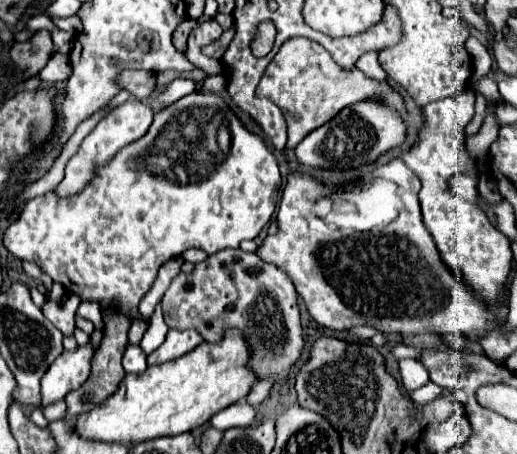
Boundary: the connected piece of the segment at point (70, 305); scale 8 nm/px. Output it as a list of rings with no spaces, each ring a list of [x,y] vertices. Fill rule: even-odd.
[[[66,292],[60,300],[48,300],[42,308],[44,316],[50,318],[50,322],[64,334],[64,336],[70,336],[74,332],[74,316],[76,316],[76,310],[80,306],[80,296],[72,294],[72,292]]]

